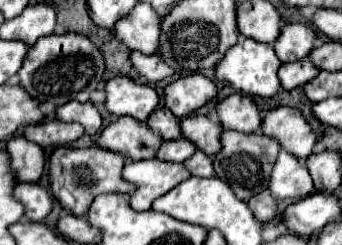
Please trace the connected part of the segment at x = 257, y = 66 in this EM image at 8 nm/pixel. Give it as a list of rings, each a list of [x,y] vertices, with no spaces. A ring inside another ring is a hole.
[[[241,37],[237,45],[233,45],[223,61],[217,63],[215,67],[215,77],[221,83],[229,83],[233,89],[249,93],[249,95],[259,95],[259,97],[275,97],[281,91],[281,83],[277,77],[277,71],[283,63],[275,55],[275,49],[267,43],[259,43],[247,37]]]

